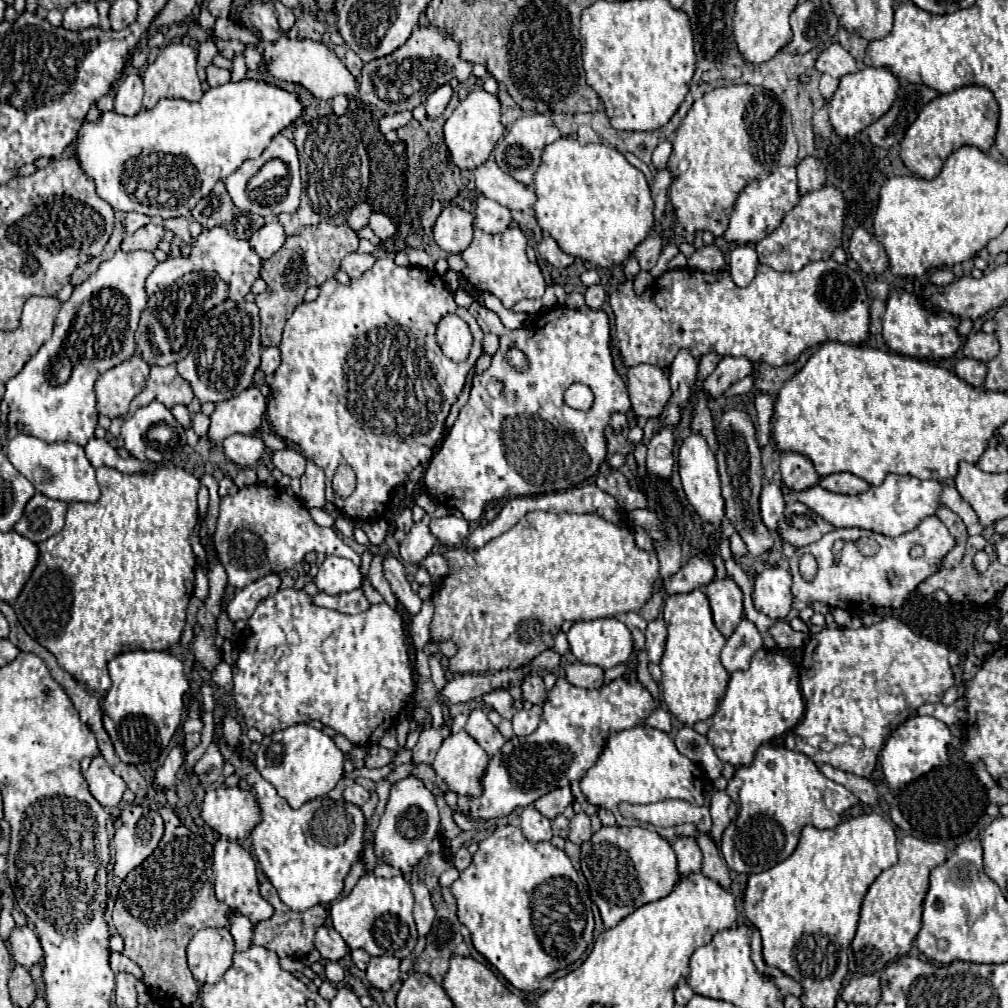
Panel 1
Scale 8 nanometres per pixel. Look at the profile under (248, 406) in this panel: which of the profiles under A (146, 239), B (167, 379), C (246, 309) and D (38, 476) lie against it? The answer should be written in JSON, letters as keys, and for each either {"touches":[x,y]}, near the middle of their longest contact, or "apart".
{"A":"apart","B":"apart","C":{"touches":[235,395]},"D":"apart"}

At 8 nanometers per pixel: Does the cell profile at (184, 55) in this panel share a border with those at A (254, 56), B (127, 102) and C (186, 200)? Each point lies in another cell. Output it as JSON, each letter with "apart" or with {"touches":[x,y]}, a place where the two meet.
{"A":"apart","B":{"touches":[143,88]},"C":{"touches":[174,98]}}

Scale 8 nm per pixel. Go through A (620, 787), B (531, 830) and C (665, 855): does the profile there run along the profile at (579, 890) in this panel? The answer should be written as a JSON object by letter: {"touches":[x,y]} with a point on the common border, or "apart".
{"A":"apart","B":{"touches":[527,838]},"C":{"touches":[588,888]}}

